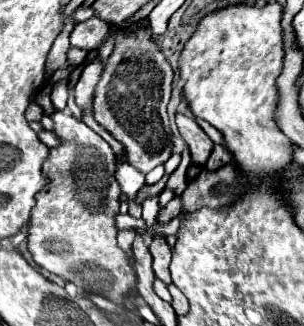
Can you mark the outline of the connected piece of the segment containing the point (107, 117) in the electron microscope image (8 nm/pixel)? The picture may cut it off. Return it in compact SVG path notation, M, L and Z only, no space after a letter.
M138 26L118 36L94 90L92 114L94 120L122 144L128 164L140 172L150 172L172 154L172 132L166 114L170 90L172 68L152 40L148 28Z

